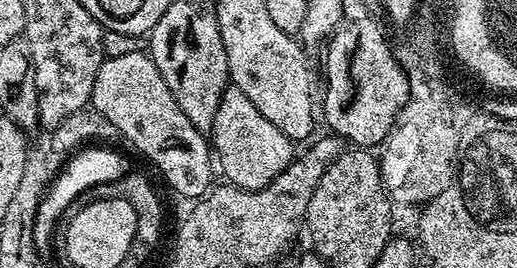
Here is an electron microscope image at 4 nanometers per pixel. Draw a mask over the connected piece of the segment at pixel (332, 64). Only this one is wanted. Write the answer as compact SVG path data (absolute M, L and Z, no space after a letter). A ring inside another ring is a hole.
M363 17L359 23L343 26L334 32L332 38L325 44L326 50L326 101L322 109L326 113L326 123L331 132L342 136L347 144L358 149L373 148L379 141L385 139L398 118L402 108L411 98L409 77L400 62L399 56L386 47L387 36L377 27L375 20ZM346 51L354 51L350 55L350 63L346 60Z

